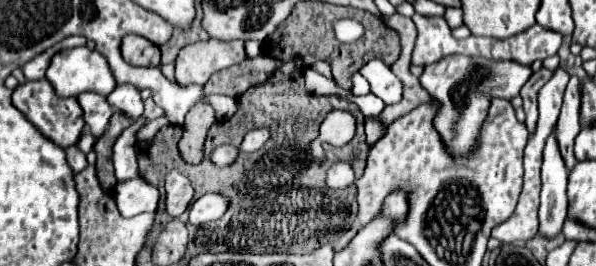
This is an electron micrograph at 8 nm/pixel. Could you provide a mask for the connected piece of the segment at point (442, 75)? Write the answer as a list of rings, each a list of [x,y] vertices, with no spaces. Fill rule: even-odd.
[[[449,55],[437,63],[427,65],[419,81],[429,91],[431,97],[441,101],[441,109],[435,117],[435,125],[437,131],[445,137],[445,145],[449,145],[455,155],[467,155],[475,149],[477,129],[485,119],[485,99],[517,97],[521,87],[527,83],[529,75],[531,75],[531,67],[519,65],[515,61],[489,61],[483,57]]]

